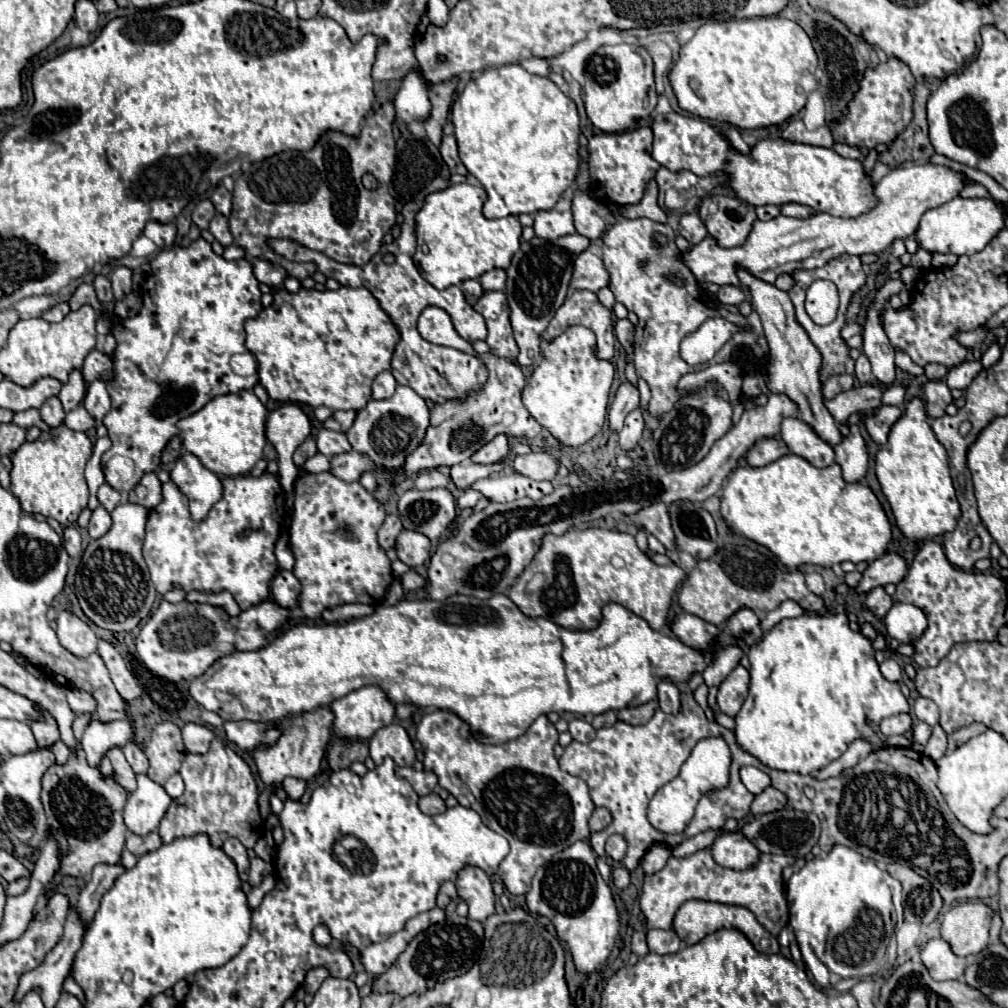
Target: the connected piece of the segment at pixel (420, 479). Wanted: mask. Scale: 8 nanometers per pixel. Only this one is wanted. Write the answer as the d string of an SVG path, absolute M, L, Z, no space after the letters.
M423 470L415 478L415 488L419 490L431 490L431 488L445 488L449 482L447 476L443 476L439 470Z

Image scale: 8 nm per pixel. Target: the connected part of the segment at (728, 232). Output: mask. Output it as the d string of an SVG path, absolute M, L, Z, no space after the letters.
M713 194L705 196L699 204L699 218L705 224L709 236L721 248L733 248L745 242L757 220L755 208L739 198Z

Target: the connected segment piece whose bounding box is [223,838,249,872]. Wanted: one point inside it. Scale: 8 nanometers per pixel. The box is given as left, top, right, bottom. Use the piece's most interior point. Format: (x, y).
(233, 847)

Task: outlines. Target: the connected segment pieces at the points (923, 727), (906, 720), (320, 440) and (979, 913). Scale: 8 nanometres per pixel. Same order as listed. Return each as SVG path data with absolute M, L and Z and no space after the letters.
M919 722L919 724L913 726L913 740L921 742L921 744L927 744L927 740L931 738L931 732L933 732L933 728L929 724Z
M895 714L885 720L881 720L881 734L883 736L895 736L895 734L907 734L913 726L913 720L909 714Z
M321 430L317 436L317 448L321 454L333 458L343 452L351 452L351 444L343 432L333 432L333 430Z
M963 902L953 906L941 920L941 936L957 956L981 952L989 942L993 910L983 902Z

